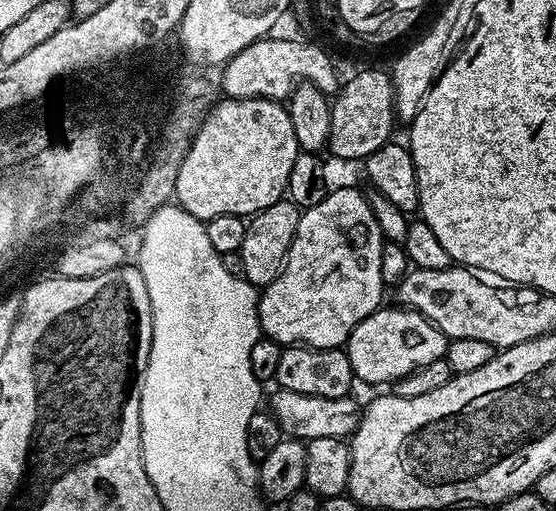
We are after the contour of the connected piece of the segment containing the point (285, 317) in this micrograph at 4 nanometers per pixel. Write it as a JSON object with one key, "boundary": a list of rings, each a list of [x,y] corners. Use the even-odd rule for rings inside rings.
{"boundary":[[[335,189],[328,192],[317,207],[309,207],[299,214],[297,231],[287,252],[283,269],[260,292],[259,327],[262,336],[284,347],[309,349],[338,349],[346,346],[349,335],[376,309],[380,308],[385,292],[381,279],[381,251],[385,244],[378,221],[370,209],[366,196],[355,189]]]}

